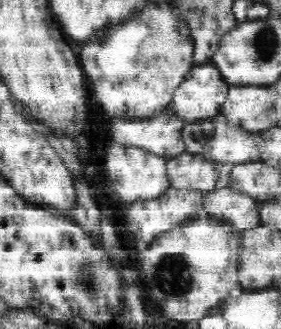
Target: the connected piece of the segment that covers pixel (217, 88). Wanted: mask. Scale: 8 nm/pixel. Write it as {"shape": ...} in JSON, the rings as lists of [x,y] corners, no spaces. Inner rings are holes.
{"shape":[[[213,63],[194,65],[175,89],[170,103],[174,113],[186,119],[186,124],[218,114],[228,93],[228,85],[222,79]]]}

